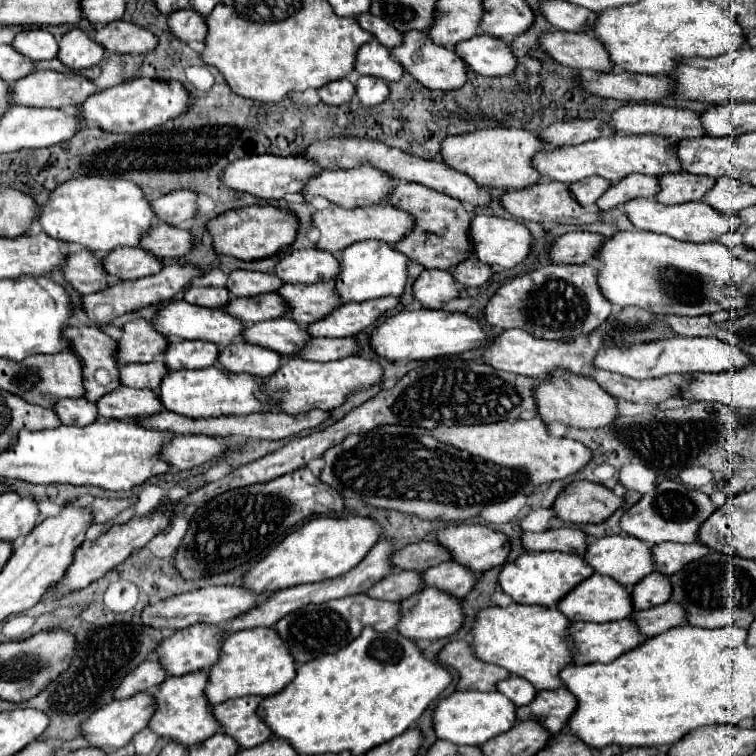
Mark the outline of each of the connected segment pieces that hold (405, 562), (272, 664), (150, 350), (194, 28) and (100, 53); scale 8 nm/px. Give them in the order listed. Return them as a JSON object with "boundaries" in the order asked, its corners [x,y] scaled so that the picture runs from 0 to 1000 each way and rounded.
{"boundaries":[[[[565,714],[525,725],[525,730],[520,730],[520,738],[517,738],[520,751],[549,754],[549,757],[560,757],[562,751],[578,749],[589,741],[594,741],[594,733],[589,730],[589,725],[583,725],[578,717],[565,717]]],[[[332,831],[303,839],[292,852],[290,873],[276,884],[276,902],[271,907],[271,921],[276,931],[292,931],[303,923],[319,921],[358,921],[377,910],[377,905],[390,894],[390,876],[377,862],[377,852],[361,836],[361,831]]],[[[173,423],[163,431],[163,447],[157,450],[157,479],[202,479],[213,476],[224,458],[224,447],[213,444],[194,423]]],[[[253,11],[224,19],[221,34],[224,34],[224,42],[242,56],[271,50],[271,24],[261,21],[261,16],[255,16]]],[[[94,40],[89,42],[78,56],[78,71],[83,87],[89,87],[94,95],[107,95],[112,90],[120,90],[131,85],[139,74],[139,66],[128,61],[128,56],[110,40]]]]}

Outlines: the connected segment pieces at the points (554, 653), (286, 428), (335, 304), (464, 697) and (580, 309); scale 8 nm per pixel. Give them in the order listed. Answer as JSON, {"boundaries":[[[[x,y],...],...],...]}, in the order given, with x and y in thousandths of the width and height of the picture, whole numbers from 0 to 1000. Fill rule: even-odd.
{"boundaries":[[[[673,799],[671,804],[647,802],[631,810],[623,831],[626,865],[647,878],[657,878],[673,892],[700,899],[710,913],[734,913],[742,907],[739,886],[753,878],[755,862],[747,849],[753,820],[734,802],[692,802]]],[[[224,542],[210,545],[208,550],[192,550],[192,561],[202,561],[202,566],[224,566],[231,574],[274,574],[274,577],[303,577],[303,579],[340,579],[340,582],[374,582],[396,574],[406,566],[419,566],[427,556],[433,556],[438,545],[430,542],[409,542],[401,548],[377,548],[377,545],[340,545],[327,550],[295,550],[295,553],[245,553],[234,550]]],[[[422,373],[422,376],[374,376],[369,386],[388,402],[385,421],[396,423],[396,429],[414,429],[433,421],[440,410],[451,405],[451,392],[446,389],[443,373]]],[[[599,915],[581,926],[573,939],[573,963],[578,976],[599,984],[636,987],[647,976],[671,968],[681,958],[681,934],[663,915]]],[[[718,352],[684,365],[657,384],[642,407],[644,429],[660,434],[694,434],[708,444],[731,450],[758,447],[790,434],[806,415],[808,399],[795,389],[787,352]]]]}

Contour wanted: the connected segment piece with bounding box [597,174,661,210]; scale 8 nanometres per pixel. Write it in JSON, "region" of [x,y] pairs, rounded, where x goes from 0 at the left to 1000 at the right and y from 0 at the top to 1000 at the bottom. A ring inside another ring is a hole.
{"region":[[[829,233],[827,238],[811,243],[792,265],[790,272],[792,278],[808,278],[819,270],[827,270],[832,265],[840,262],[866,262],[872,257],[874,246],[869,241],[869,235],[864,233]]]}

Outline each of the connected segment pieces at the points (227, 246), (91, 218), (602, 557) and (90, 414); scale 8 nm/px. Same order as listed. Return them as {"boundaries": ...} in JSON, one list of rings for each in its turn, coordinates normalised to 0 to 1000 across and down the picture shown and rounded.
{"boundaries":[[[[327,272],[303,278],[276,294],[282,325],[292,339],[308,339],[316,344],[345,344],[377,333],[390,317],[396,304],[396,288],[382,275],[364,272]]],[[[104,233],[75,246],[57,272],[52,294],[57,304],[89,320],[102,320],[123,333],[139,336],[157,325],[184,325],[187,315],[202,302],[205,280],[189,251],[165,235]]],[[[827,706],[782,714],[771,741],[790,759],[806,762],[832,778],[866,754],[861,743],[861,725],[853,717]]],[[[86,526],[86,529],[78,529],[78,534],[73,534],[70,542],[75,545],[75,550],[81,553],[83,561],[99,561],[99,563],[120,561],[131,550],[128,534],[118,532],[115,526],[102,526],[102,529]]]]}

